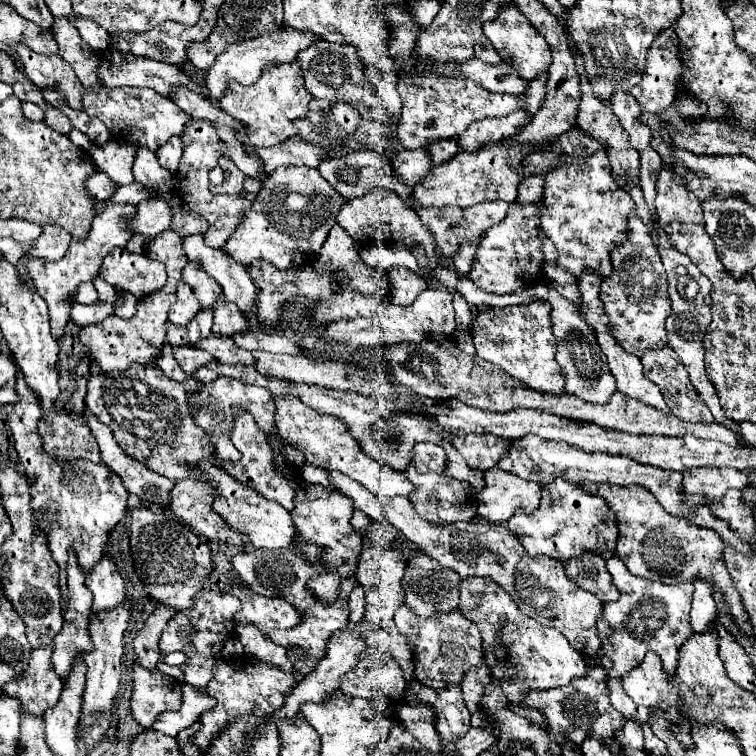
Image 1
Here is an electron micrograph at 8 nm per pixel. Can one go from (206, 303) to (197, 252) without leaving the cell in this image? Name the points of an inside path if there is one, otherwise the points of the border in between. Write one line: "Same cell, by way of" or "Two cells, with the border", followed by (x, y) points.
Two cells, with the border (188, 261), (196, 263), (198, 268), (205, 270), (205, 273), (208, 273), (217, 281), (224, 293), (224, 298)

